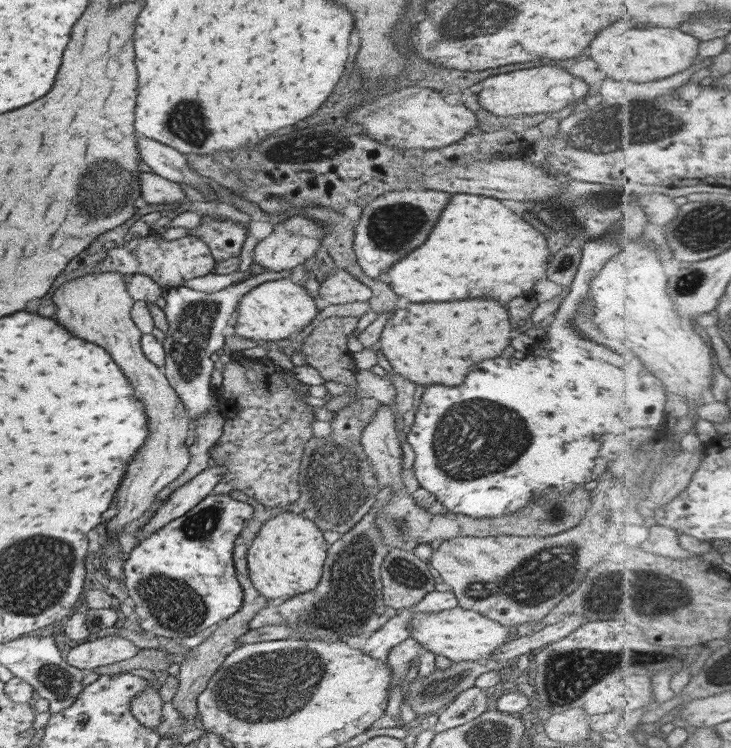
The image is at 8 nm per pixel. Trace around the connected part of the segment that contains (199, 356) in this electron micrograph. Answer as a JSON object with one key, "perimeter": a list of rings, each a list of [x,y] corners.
{"perimeter":[[[242,280],[213,293],[204,293],[181,285],[164,289],[160,294],[165,300],[162,311],[167,322],[167,330],[161,342],[164,350],[161,371],[182,402],[183,410],[189,418],[190,432],[185,441],[187,446],[194,439],[194,420],[217,404],[215,392],[213,395],[209,393],[209,387],[212,388],[210,376],[217,368],[214,352],[222,347],[223,337],[232,322],[236,304],[246,291]]]}

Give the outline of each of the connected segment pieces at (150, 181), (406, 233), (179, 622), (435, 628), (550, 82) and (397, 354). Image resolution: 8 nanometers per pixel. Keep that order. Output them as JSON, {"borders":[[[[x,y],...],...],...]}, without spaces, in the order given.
{"borders":[[[[140,172],[137,175],[140,200],[143,204],[162,204],[164,206],[185,198],[184,192],[177,183],[154,173]]],[[[408,188],[389,191],[362,208],[358,220],[353,226],[354,237],[352,249],[356,262],[365,276],[373,280],[383,278],[385,270],[389,270],[395,262],[399,262],[409,250],[417,248],[429,234],[433,222],[443,210],[445,202],[451,194],[435,190],[413,192]]],[[[209,494],[185,514],[152,532],[132,548],[122,566],[122,582],[133,601],[139,627],[145,632],[167,639],[185,638],[206,632],[230,618],[242,603],[242,588],[237,582],[232,563],[232,550],[245,520],[253,512],[246,502],[231,499],[228,494]]],[[[458,606],[450,610],[443,610],[443,612],[437,612],[437,614],[416,613],[412,611],[407,636],[407,638],[417,641],[421,645],[421,650],[430,651],[433,655],[443,656],[453,663],[461,661],[485,662],[493,656],[495,650],[499,650],[503,644],[511,642],[513,637],[512,628],[501,626],[499,623],[491,621],[485,616],[461,609]]],[[[539,66],[529,70],[515,70],[507,74],[497,74],[481,80],[481,90],[476,94],[481,108],[499,119],[529,119],[540,112],[555,112],[581,96],[586,96],[589,87],[578,77],[567,73],[565,66]]],[[[467,298],[455,302],[425,302],[425,304],[409,303],[406,307],[395,309],[390,314],[380,332],[377,345],[393,372],[400,377],[423,388],[436,384],[457,386],[463,382],[463,376],[471,370],[473,364],[485,358],[495,358],[503,352],[503,348],[507,348],[512,331],[510,323],[507,310],[493,298]]]]}

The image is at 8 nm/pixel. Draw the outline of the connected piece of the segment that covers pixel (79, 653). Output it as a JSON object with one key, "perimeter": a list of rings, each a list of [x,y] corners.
{"perimeter":[[[107,636],[93,642],[83,641],[69,649],[65,662],[87,673],[97,666],[107,666],[107,664],[127,660],[135,656],[138,651],[139,649],[129,640],[119,636]]]}

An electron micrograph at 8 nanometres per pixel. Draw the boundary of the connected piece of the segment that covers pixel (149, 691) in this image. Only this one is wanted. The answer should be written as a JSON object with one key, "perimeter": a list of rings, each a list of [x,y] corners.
{"perimeter":[[[147,682],[147,687],[133,697],[129,708],[133,718],[145,728],[151,728],[155,732],[156,726],[159,724],[162,713],[162,700],[159,697],[159,692],[154,689],[150,682]]]}

